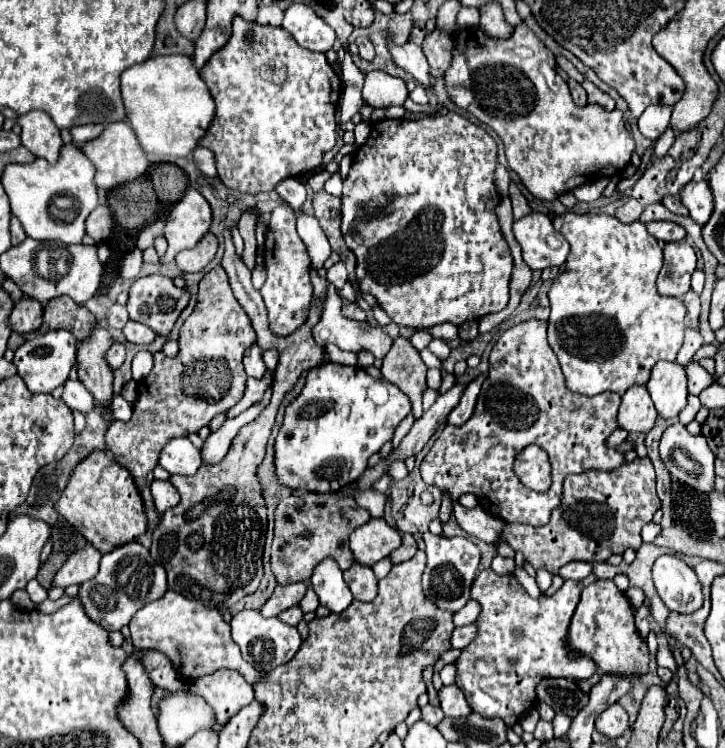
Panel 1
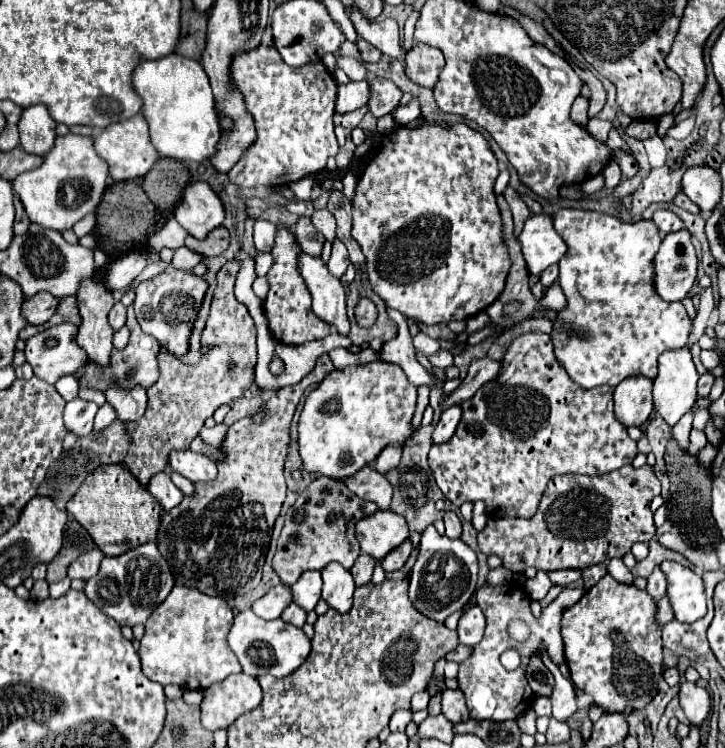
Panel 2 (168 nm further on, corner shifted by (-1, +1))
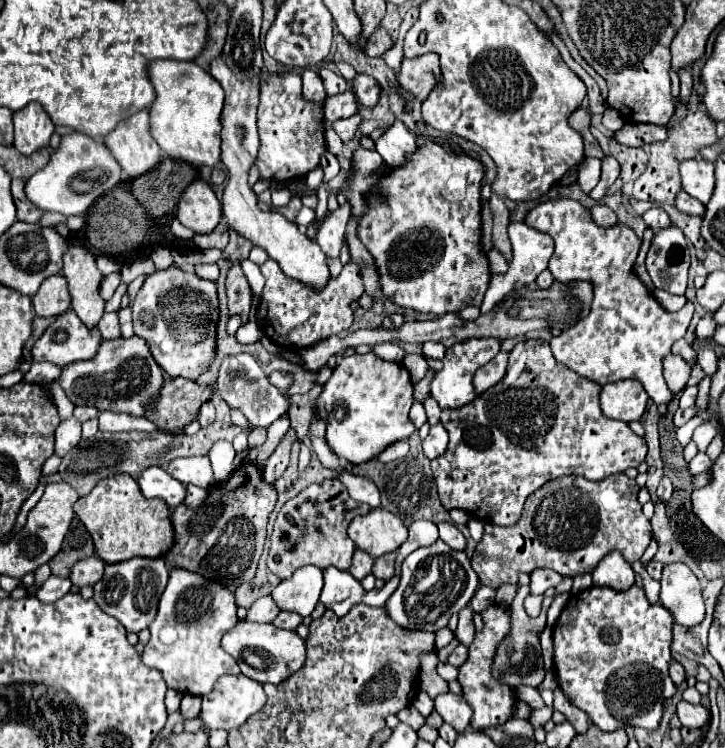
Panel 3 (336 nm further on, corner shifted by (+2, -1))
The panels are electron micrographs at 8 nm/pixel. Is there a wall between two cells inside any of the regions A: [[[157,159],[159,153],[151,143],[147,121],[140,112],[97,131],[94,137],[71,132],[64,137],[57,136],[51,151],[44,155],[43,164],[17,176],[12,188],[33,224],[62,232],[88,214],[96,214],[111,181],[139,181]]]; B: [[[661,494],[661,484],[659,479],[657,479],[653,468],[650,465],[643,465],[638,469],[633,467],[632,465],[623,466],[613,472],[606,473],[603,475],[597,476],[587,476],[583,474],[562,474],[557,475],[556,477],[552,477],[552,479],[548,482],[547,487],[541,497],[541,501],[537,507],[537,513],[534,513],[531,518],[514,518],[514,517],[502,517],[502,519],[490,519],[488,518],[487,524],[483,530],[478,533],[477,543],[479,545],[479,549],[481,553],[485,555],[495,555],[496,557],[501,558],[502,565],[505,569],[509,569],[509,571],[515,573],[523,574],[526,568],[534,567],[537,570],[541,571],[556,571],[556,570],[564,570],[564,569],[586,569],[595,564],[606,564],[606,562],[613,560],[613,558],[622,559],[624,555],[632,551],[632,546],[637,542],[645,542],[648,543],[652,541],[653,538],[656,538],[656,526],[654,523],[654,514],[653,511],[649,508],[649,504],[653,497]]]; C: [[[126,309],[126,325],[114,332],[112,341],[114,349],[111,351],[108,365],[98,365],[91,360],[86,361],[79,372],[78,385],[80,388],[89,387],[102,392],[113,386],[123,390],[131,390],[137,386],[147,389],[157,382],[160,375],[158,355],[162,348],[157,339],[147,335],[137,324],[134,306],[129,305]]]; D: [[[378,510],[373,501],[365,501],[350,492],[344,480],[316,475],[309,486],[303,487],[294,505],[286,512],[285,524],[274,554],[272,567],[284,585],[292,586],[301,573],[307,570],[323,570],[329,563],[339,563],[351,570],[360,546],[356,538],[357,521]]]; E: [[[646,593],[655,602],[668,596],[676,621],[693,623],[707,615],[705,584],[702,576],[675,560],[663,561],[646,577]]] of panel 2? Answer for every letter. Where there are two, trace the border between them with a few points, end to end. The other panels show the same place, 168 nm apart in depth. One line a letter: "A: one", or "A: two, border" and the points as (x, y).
A: two, border (93, 137), (94, 148), (108, 165), (108, 173), (111, 180)
B: one
C: two, border (126, 325), (129, 330), (126, 344), (120, 349), (114, 348)
D: one
E: two, border (660, 566), (659, 568), (665, 576), (666, 594)

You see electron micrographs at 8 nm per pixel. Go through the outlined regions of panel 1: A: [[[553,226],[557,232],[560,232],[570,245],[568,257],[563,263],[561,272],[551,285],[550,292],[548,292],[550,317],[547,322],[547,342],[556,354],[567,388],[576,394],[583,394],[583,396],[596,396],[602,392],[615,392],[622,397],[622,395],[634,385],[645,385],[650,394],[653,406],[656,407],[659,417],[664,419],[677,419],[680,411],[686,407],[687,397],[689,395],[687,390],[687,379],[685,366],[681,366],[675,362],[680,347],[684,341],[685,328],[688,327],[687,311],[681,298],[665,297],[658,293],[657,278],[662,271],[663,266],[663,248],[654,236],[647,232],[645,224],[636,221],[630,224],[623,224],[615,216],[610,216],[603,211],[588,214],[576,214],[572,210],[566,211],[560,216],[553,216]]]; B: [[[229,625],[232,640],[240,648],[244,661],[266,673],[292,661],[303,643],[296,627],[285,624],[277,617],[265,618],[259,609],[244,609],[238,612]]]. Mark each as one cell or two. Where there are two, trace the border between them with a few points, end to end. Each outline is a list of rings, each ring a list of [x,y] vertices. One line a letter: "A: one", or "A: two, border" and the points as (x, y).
A: two, border (674, 362), (659, 360), (651, 368), (645, 385)
B: one

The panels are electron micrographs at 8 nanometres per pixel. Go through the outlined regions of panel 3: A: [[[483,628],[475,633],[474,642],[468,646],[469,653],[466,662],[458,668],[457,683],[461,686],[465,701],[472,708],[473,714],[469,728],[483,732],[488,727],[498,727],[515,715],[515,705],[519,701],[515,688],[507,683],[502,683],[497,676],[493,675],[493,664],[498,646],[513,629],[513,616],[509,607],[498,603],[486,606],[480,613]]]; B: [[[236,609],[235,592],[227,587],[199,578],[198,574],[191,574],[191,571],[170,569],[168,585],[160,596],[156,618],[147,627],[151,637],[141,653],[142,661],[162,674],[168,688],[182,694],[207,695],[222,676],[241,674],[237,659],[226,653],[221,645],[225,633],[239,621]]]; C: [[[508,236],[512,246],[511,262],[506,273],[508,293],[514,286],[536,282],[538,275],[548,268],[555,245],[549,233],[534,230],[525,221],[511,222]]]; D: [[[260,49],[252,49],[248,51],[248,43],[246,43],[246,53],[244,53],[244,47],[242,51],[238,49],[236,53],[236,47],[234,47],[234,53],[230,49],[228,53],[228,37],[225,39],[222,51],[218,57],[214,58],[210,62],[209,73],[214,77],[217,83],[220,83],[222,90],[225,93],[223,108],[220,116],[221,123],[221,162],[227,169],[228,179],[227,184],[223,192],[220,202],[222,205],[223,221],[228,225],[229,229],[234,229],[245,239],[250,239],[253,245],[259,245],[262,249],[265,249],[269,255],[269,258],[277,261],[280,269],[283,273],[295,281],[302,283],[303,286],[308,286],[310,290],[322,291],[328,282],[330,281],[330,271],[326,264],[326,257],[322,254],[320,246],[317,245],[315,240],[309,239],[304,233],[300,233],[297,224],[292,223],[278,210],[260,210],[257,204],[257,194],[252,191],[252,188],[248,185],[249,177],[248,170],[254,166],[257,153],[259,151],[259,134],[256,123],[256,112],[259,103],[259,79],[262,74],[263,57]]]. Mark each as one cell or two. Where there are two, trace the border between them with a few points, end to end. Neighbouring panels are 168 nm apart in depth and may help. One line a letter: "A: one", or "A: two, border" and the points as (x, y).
A: one
B: one
C: one
D: one

